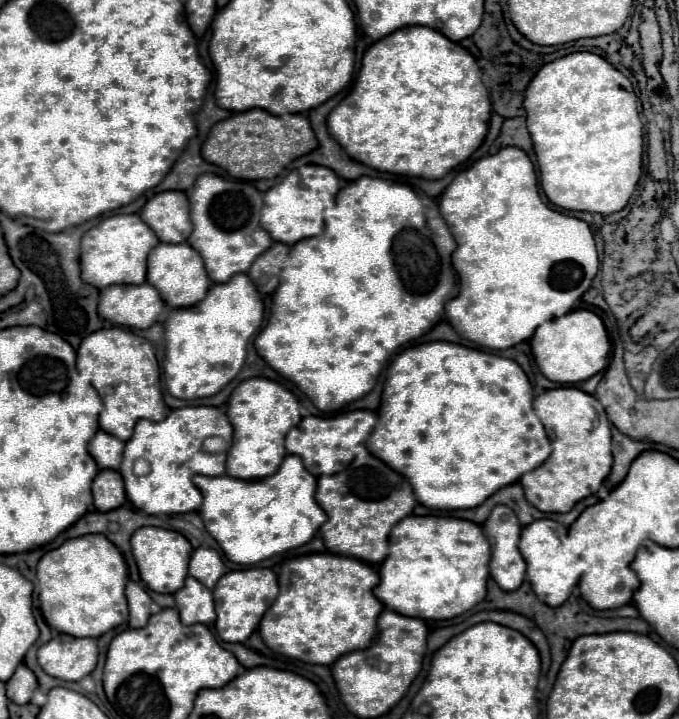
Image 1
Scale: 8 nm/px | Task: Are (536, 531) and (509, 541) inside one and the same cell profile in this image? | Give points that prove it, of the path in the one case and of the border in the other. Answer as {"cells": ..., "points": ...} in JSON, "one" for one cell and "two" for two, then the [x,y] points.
{"cells":"two","points":[[525,526],[525,528],[521,530],[519,550],[521,550],[521,554],[523,555],[525,562],[527,562],[526,579],[528,580],[528,582]]}

